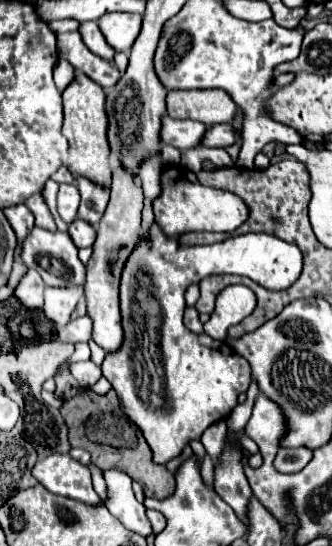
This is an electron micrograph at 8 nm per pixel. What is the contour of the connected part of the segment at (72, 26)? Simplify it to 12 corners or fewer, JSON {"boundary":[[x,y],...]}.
{"boundary":[[76,19],[52,21],[54,33],[78,31]]}

